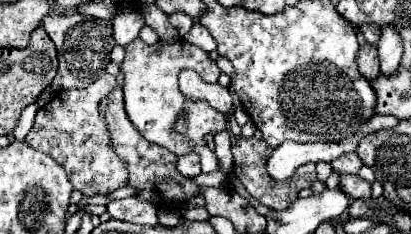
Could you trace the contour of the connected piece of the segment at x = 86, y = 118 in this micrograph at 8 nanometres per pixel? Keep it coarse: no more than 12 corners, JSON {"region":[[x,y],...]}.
{"region":[[115,88],[57,92],[25,136],[85,196],[127,184],[99,102]]}

